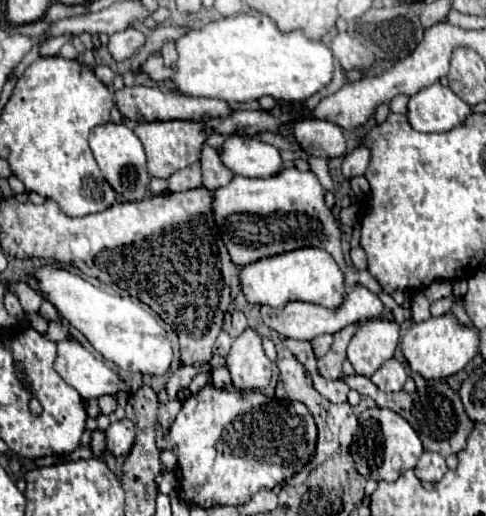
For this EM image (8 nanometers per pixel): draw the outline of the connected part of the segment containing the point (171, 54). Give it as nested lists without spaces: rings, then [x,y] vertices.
[[[167,40],[159,50],[157,54],[165,60],[165,66],[171,66],[175,68],[175,60],[177,60],[177,48],[175,48],[175,40]]]

